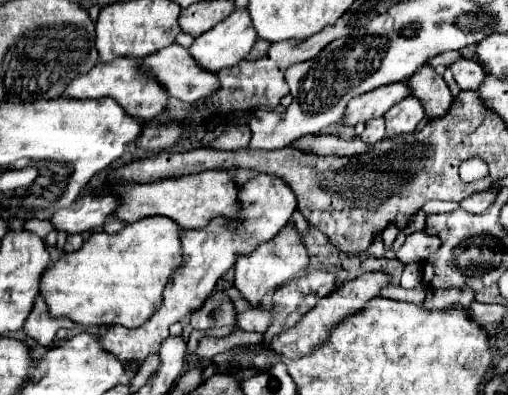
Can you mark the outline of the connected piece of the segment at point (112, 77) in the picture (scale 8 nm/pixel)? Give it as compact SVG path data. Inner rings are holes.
M118 57L110 63L98 63L98 65L94 65L94 69L90 69L90 73L84 73L82 77L76 77L70 83L70 89L66 89L66 93L62 93L62 97L68 97L68 99L102 99L102 97L110 97L132 119L152 121L164 111L168 93L160 85L154 85L154 81L144 75L144 71L138 71L138 63L140 63L138 59L130 59L130 57Z

